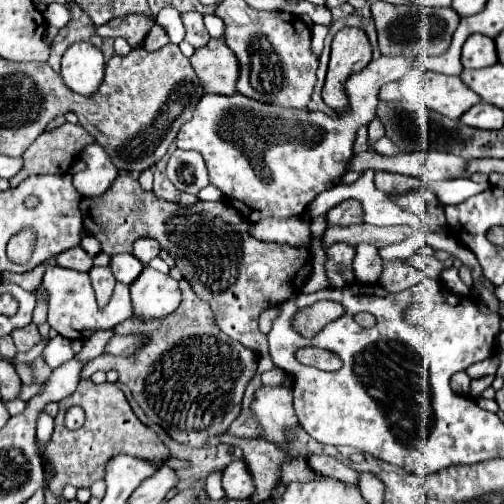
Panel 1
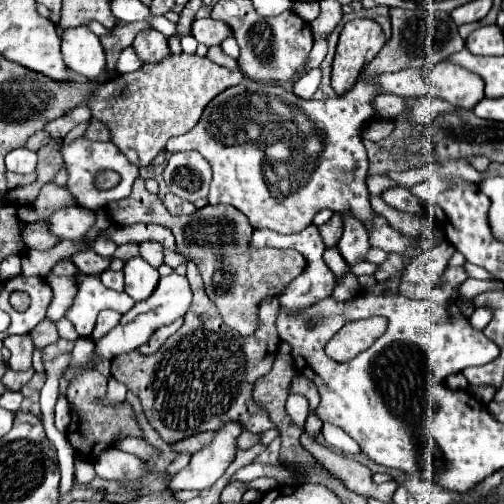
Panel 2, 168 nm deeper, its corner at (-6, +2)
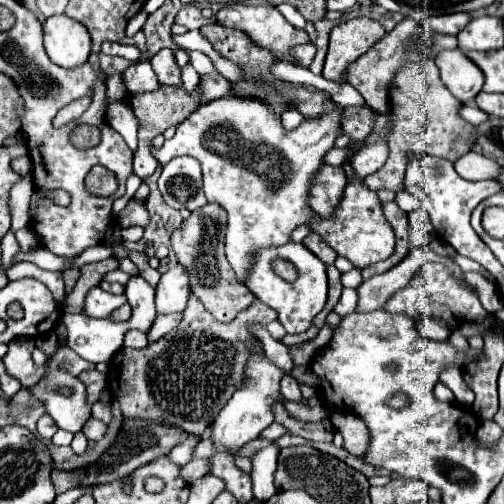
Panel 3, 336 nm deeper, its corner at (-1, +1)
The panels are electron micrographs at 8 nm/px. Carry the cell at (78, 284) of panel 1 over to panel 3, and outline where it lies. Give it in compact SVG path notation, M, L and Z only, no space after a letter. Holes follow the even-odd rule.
M91 288L87 294L87 300L85 300L85 314L91 318L109 318L109 314L125 302L127 302L127 298L123 294L113 296L101 288Z

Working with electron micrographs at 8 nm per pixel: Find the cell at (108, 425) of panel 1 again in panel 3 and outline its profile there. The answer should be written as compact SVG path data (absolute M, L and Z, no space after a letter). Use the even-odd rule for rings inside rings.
M91 370L91 372L83 372L79 378L87 386L87 402L89 404L95 404L99 392L103 388L107 388L107 374L97 372L97 370Z

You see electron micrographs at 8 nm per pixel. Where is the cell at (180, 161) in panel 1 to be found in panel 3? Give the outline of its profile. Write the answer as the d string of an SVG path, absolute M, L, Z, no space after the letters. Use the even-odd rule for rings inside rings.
M177 156L163 166L159 190L163 200L175 210L197 210L207 204L201 182L201 166L191 156Z

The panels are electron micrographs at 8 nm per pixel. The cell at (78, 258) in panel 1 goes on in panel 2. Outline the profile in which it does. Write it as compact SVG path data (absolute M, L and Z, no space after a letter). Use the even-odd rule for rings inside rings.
M92 249L88 251L80 251L72 257L72 263L78 267L80 273L102 273L104 269L108 269L110 259L104 259L100 255L96 255Z

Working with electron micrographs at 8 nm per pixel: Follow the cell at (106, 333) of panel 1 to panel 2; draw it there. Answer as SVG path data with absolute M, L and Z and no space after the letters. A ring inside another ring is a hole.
M102 311L100 315L98 315L98 323L96 323L96 329L94 329L94 333L92 333L92 341L96 343L96 341L100 341L110 329L114 329L116 325L118 325L118 321L120 321L120 313L116 313L116 311Z

